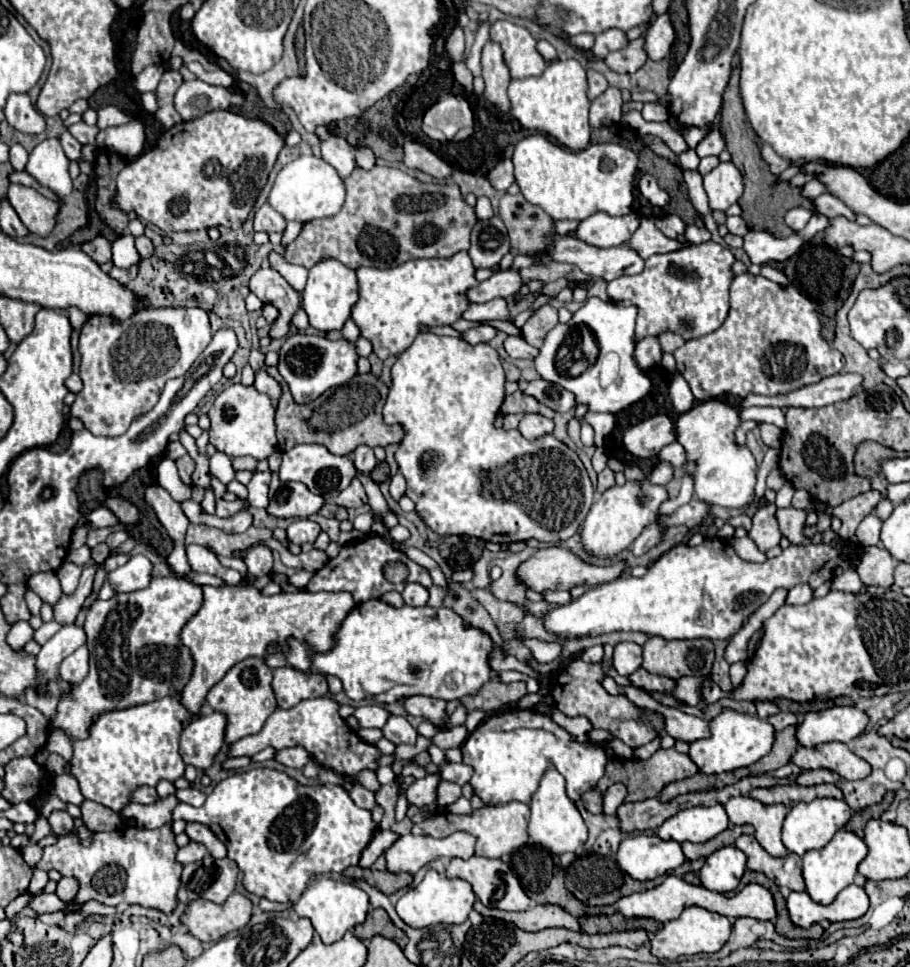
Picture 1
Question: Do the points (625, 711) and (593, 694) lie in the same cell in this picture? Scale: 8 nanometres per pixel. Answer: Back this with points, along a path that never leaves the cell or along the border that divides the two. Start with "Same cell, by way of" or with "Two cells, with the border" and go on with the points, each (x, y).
Same cell, by way of (607, 701)

